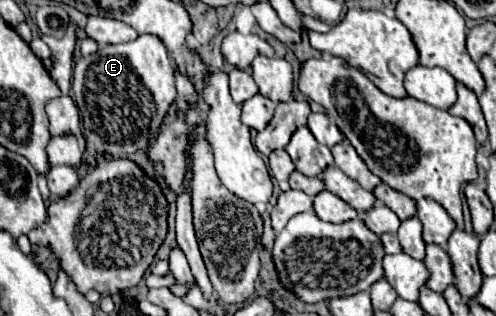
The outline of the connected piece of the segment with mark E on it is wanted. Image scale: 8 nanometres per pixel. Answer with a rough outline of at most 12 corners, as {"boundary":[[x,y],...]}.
{"boundary":[[161,38],[73,66],[89,162],[147,148],[177,96]]}

